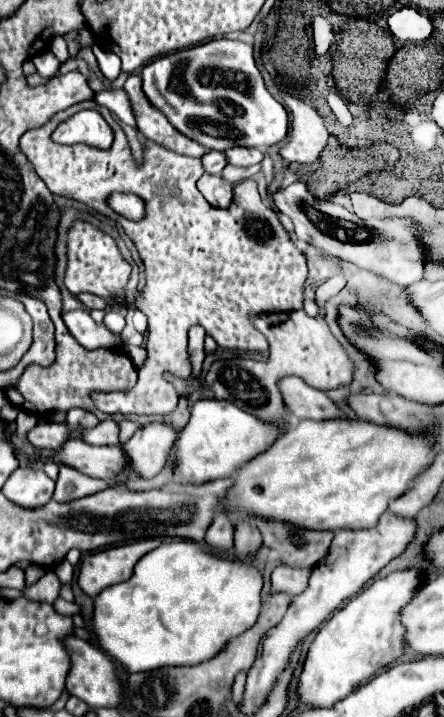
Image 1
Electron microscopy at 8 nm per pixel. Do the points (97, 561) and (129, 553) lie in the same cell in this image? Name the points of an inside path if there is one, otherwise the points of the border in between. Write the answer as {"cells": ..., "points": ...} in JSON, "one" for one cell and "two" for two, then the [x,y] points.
{"cells":"one","points":[[124,564]]}

